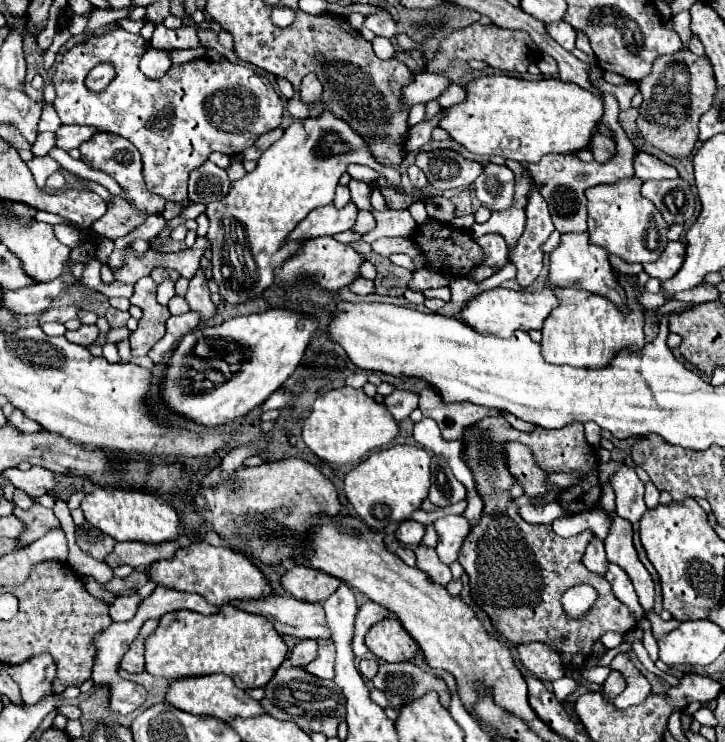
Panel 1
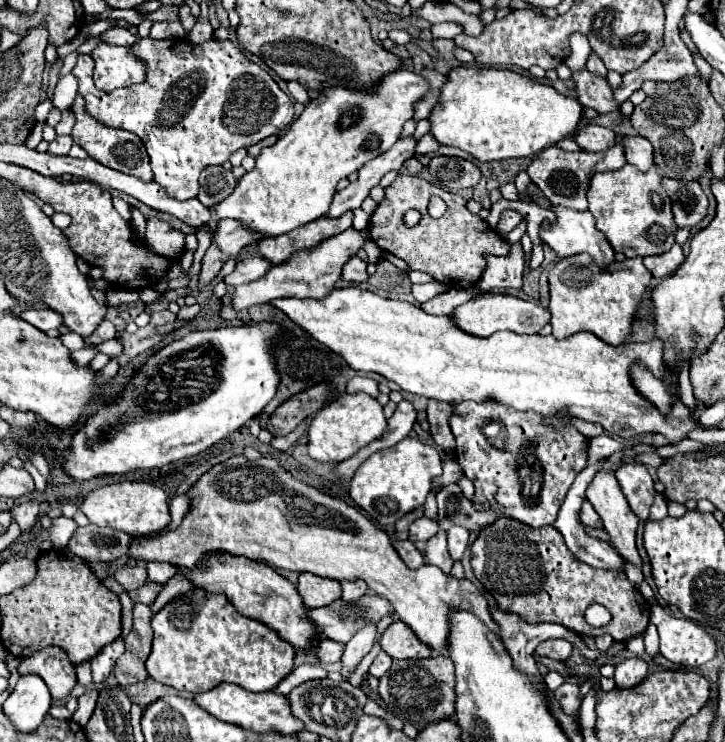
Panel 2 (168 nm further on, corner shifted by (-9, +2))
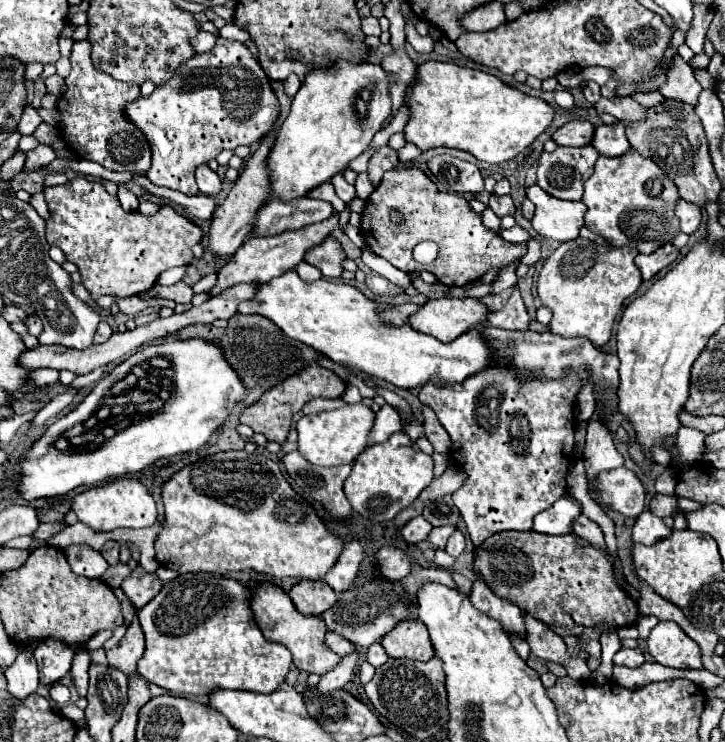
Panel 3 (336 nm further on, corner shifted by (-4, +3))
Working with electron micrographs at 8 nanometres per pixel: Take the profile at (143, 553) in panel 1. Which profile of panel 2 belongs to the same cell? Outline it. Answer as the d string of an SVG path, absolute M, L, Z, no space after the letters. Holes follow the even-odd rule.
M234 455L228 461L218 463L210 471L206 471L188 489L186 495L192 499L192 503L182 525L176 531L158 535L154 539L134 539L128 553L132 559L166 561L172 563L174 567L194 569L206 555L230 553L230 555L248 557L252 561L262 561L270 567L280 567L298 573L312 573L336 581L364 579L372 591L376 591L378 595L390 601L398 619L404 621L418 635L420 641L424 641L426 645L430 645L434 651L440 653L446 653L450 609L470 611L476 617L480 617L486 625L490 625L494 633L498 633L498 625L492 621L488 603L472 581L456 579L448 573L442 573L442 569L434 565L422 565L420 569L414 571L408 569L404 561L398 557L398 553L394 553L390 537L370 519L366 519L356 507L350 507L342 499L324 495L318 489L294 479L292 473L272 457L260 457L256 461L250 461L244 455Z

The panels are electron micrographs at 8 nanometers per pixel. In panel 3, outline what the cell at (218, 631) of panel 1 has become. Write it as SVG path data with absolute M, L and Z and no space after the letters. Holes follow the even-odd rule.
M181 574L163 584L161 592L137 610L137 618L145 632L145 654L137 664L137 672L147 680L173 694L209 694L217 688L249 690L269 694L279 688L291 668L291 652L283 644L267 642L249 608L249 590L237 580L219 574Z

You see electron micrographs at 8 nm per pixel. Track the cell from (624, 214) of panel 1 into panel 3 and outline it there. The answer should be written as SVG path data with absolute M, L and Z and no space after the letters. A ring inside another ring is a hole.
M631 150L621 158L599 156L595 162L595 172L585 182L585 226L603 236L611 246L629 246L637 248L641 254L651 254L681 232L677 216L673 214L677 200L679 192L669 176L653 160L643 158L637 150Z

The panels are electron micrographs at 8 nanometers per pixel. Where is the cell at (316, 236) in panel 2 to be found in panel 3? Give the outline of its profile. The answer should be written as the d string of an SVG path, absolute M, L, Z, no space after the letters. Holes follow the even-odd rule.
M335 212L333 216L329 216L323 222L305 226L301 230L293 230L293 232L283 232L277 236L269 236L269 238L247 238L239 250L231 256L231 260L219 270L217 274L217 284L215 288L209 292L211 296L221 292L223 288L241 284L241 282L269 282L271 278L277 278L281 274L285 274L287 270L293 270L299 262L305 260L305 254L319 246L325 238L329 238L335 230L339 228L339 214Z

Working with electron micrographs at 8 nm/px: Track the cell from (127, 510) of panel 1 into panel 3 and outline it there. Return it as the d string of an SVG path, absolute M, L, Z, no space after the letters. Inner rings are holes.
M119 478L99 488L89 488L73 498L71 506L77 518L95 532L111 532L115 528L147 528L157 522L157 504L149 490L135 478Z

